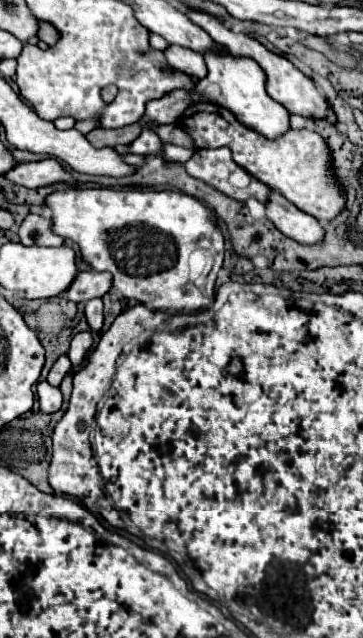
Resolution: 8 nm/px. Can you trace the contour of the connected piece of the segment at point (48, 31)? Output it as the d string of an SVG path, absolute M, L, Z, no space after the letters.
M39 23L37 37L39 37L41 41L45 41L49 47L51 47L51 45L55 45L55 43L57 43L57 39L59 39L59 35L57 35L55 27L49 27L49 23Z

